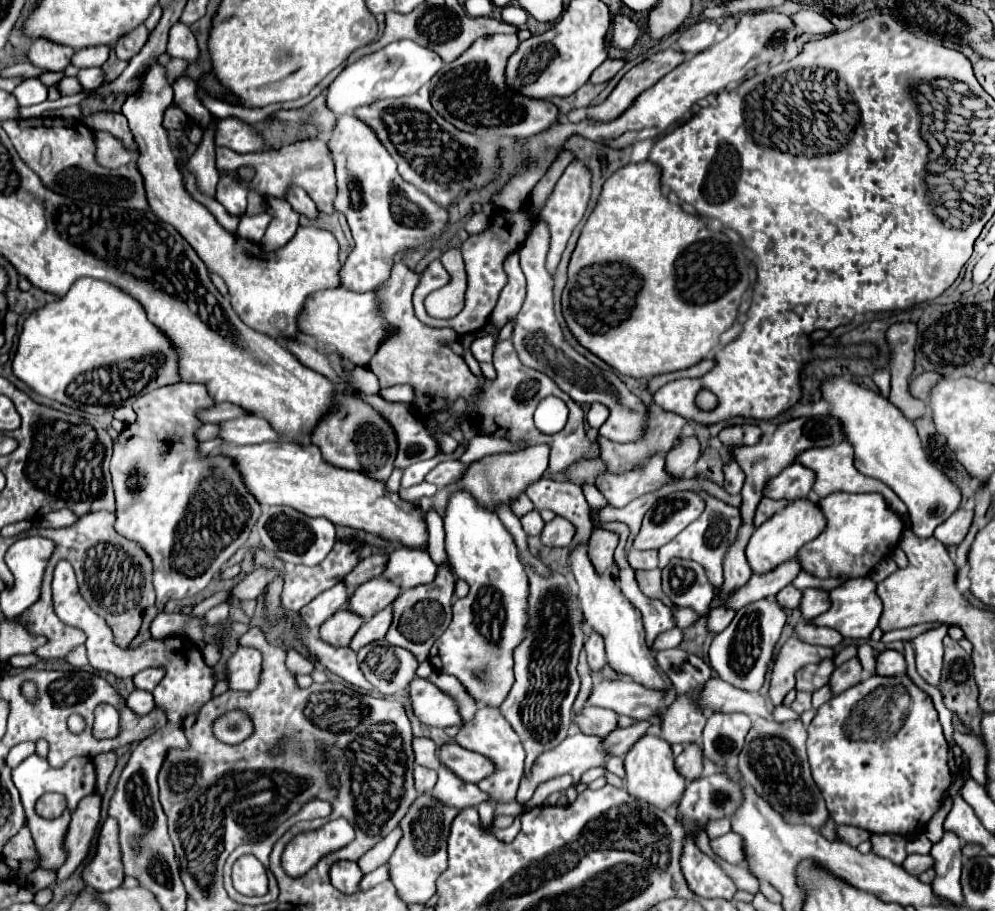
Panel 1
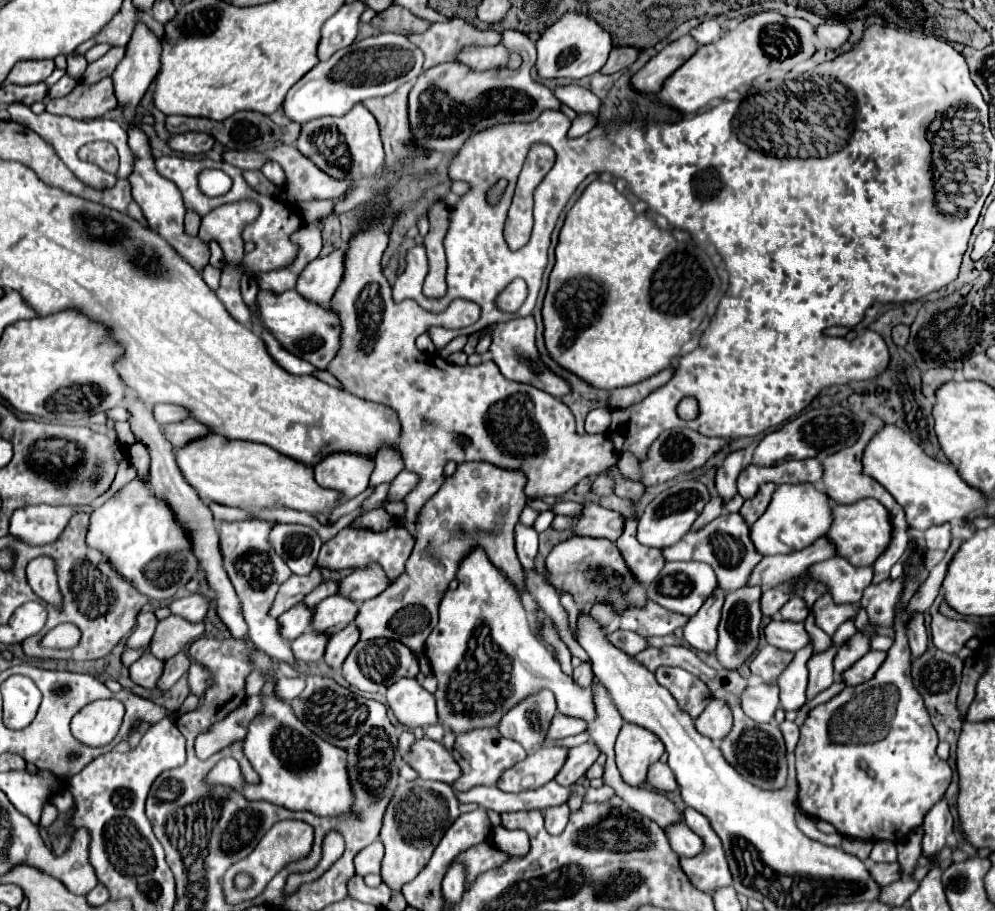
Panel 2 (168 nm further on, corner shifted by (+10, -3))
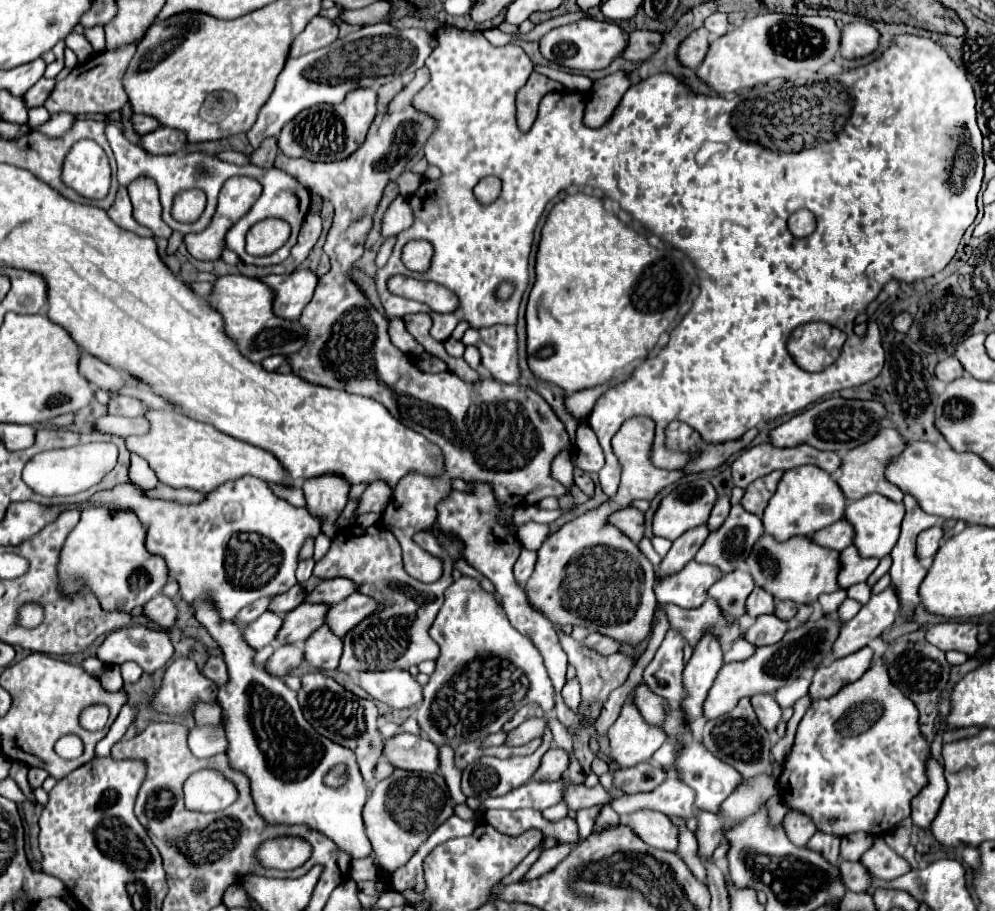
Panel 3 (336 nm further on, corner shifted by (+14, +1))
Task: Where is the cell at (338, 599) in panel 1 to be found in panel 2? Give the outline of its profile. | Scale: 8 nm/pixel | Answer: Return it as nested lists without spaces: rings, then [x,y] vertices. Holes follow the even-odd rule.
[[[300,602],[300,606],[294,606],[290,610],[286,610],[278,622],[280,622],[280,634],[288,640],[298,638],[300,634],[304,634],[306,630],[310,630],[314,618],[314,608],[304,606],[304,602]]]

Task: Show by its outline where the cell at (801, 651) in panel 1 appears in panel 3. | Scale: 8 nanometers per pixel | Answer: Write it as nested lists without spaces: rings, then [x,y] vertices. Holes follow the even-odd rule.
[[[744,638],[736,640],[728,652],[724,652],[724,662],[736,662],[736,660],[746,660],[750,654],[754,654],[756,646],[744,642]]]

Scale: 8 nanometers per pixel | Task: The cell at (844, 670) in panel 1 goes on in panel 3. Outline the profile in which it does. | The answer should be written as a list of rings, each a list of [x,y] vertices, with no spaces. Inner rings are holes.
[[[892,586],[872,596],[870,602],[864,604],[862,610],[844,624],[834,644],[834,658],[844,658],[868,646],[874,638],[880,638],[886,628],[892,628],[900,610],[900,602],[896,602],[896,590],[890,588]]]

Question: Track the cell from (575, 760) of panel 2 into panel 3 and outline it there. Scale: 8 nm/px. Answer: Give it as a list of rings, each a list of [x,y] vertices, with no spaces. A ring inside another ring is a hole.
[[[550,748],[540,760],[540,770],[536,770],[534,780],[560,780],[568,770],[568,754],[562,748]]]

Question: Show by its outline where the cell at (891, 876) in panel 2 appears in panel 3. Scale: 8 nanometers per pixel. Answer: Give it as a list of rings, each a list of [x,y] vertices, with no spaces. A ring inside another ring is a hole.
[[[840,862],[840,880],[850,892],[864,892],[872,882],[868,870],[860,862]]]

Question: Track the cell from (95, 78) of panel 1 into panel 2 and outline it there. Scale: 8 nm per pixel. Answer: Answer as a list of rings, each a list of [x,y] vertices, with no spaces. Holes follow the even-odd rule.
[[[64,74],[64,76],[54,84],[54,86],[50,86],[48,96],[50,96],[50,98],[66,96],[66,94],[70,94],[70,92],[76,88],[76,84],[78,84],[78,80],[76,80],[76,78],[72,78],[70,74]]]

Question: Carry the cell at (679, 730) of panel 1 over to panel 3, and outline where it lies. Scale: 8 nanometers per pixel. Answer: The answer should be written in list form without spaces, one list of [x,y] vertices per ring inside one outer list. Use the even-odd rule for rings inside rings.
[[[670,628],[664,642],[660,644],[654,660],[644,670],[644,684],[670,704],[678,704],[686,692],[682,688],[684,672],[684,636]]]

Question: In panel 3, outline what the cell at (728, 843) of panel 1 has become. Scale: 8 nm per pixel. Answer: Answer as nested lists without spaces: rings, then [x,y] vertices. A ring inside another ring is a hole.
[[[638,810],[624,818],[624,824],[648,846],[658,850],[676,850],[676,828],[668,816],[656,810]]]

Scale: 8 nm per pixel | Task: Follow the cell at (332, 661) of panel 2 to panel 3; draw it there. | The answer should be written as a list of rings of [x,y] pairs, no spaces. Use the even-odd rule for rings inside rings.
[[[320,626],[306,642],[304,642],[304,660],[318,670],[336,670],[342,656],[342,640],[328,630],[328,626]]]

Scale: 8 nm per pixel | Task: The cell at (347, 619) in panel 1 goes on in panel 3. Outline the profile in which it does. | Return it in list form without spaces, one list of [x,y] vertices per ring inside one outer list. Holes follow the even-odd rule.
[[[288,644],[288,646],[278,646],[276,652],[266,660],[264,668],[268,668],[268,674],[272,674],[272,676],[284,678],[294,668],[298,668],[302,662],[304,662],[302,648]]]

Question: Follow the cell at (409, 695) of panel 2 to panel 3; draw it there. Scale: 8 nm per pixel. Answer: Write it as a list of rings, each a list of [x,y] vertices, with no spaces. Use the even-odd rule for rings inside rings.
[[[408,670],[358,672],[358,684],[374,700],[380,700],[392,708],[410,708],[422,702],[422,686]]]

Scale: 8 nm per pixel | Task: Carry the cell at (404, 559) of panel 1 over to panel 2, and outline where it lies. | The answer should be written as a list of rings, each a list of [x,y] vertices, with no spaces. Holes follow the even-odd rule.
[[[370,564],[366,568],[358,568],[340,582],[340,594],[352,598],[354,602],[362,604],[364,600],[376,598],[376,594],[384,592],[392,580],[386,576],[380,564]]]

